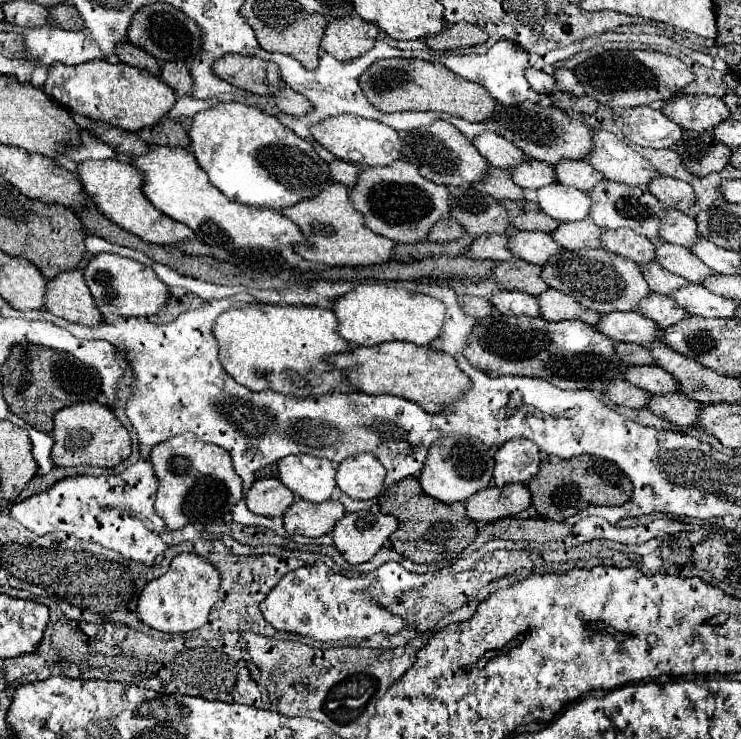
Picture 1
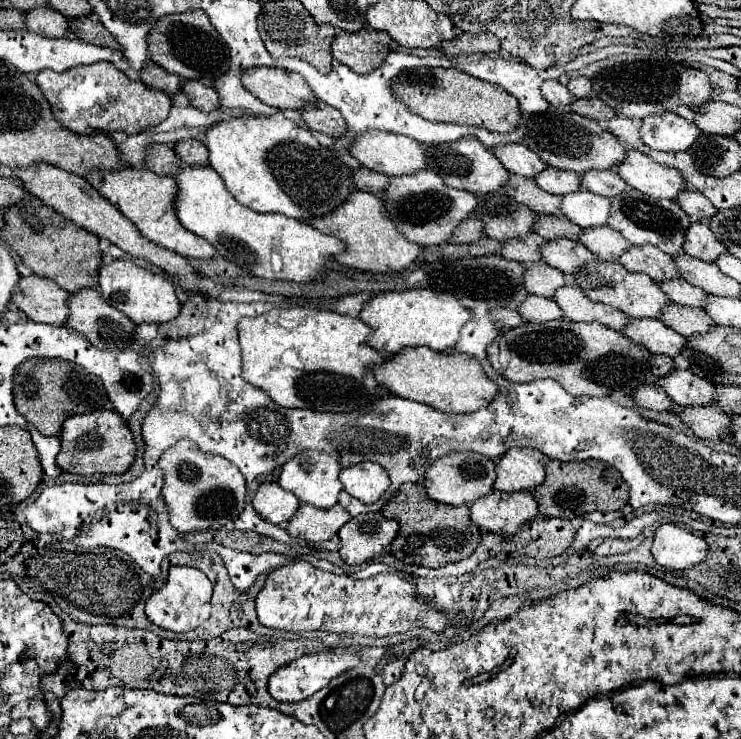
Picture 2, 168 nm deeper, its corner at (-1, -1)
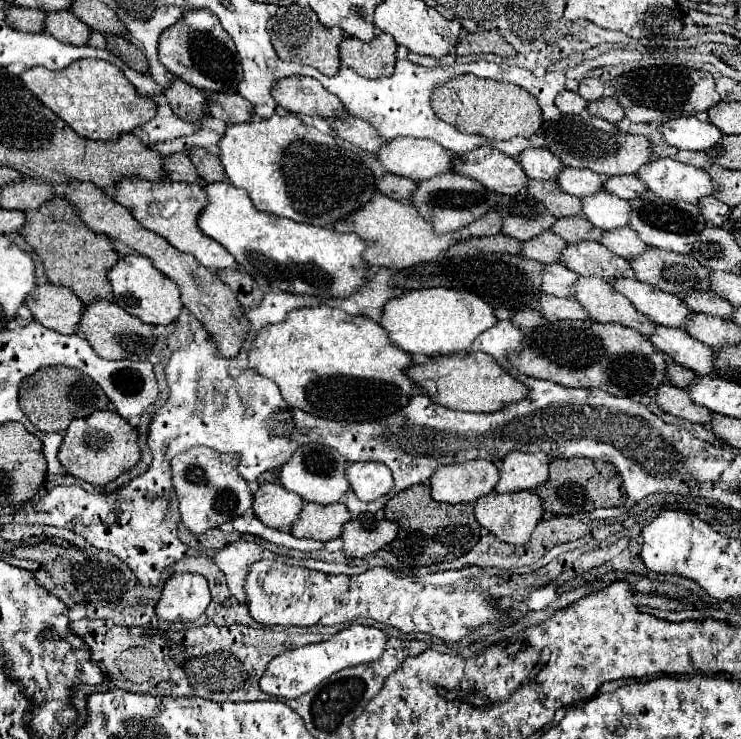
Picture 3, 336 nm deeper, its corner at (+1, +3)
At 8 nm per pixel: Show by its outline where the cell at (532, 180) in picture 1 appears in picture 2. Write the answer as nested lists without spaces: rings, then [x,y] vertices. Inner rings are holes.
[[[545,168],[541,174],[535,176],[535,182],[551,194],[563,196],[563,194],[571,194],[581,190],[581,174],[575,172],[565,172],[559,168]]]

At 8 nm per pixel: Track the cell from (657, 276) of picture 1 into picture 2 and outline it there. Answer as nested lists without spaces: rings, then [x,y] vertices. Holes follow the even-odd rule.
[[[669,280],[659,284],[661,290],[669,296],[671,302],[681,304],[681,306],[693,306],[693,308],[705,308],[707,294],[701,288],[695,288],[687,280]]]

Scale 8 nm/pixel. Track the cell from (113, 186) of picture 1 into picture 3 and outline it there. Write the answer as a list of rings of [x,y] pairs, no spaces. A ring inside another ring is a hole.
[[[137,176],[133,178],[121,178],[115,184],[115,200],[125,206],[133,218],[149,228],[151,232],[157,232],[163,236],[167,242],[171,242],[177,250],[193,254],[205,268],[219,270],[219,268],[237,268],[235,258],[215,240],[199,232],[197,228],[197,214],[205,208],[205,192],[201,184],[193,182],[171,182],[171,180],[161,180],[161,182],[151,182],[151,180],[141,180]]]

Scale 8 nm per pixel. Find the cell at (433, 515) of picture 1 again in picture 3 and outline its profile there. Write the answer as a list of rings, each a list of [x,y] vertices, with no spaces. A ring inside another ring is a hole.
[[[415,484],[397,492],[385,504],[385,518],[399,524],[399,536],[391,542],[393,554],[407,566],[429,566],[467,554],[479,542],[479,522],[475,520],[471,504],[441,504],[429,494],[427,484]]]

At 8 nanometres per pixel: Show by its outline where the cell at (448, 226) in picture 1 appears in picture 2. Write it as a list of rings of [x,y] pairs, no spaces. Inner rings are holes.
[[[467,218],[459,224],[459,228],[455,230],[455,234],[451,236],[449,242],[453,244],[467,244],[467,242],[477,242],[479,238],[483,238],[483,222],[479,218]]]

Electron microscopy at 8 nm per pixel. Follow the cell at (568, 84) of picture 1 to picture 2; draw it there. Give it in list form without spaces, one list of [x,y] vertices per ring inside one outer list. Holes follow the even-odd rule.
[[[577,76],[577,78],[571,78],[569,84],[567,84],[569,92],[575,96],[575,98],[587,98],[591,94],[591,80],[585,78],[585,76]]]

